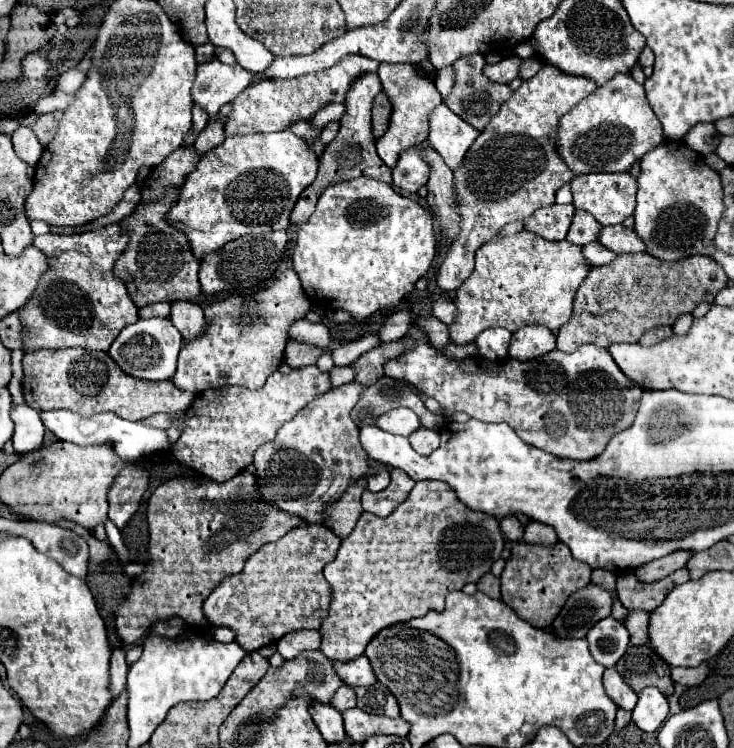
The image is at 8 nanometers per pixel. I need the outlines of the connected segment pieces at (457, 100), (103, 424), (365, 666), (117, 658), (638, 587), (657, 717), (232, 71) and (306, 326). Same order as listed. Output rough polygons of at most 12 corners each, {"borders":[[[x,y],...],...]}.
{"borders":[[[483,54],[459,58],[447,106],[477,130],[513,90],[493,84]],[[69,410],[41,412],[59,440],[109,444],[123,460],[169,450],[167,432],[143,422]],[[365,656],[333,662],[343,684],[371,686],[377,682]],[[125,650],[111,656],[111,694],[117,698],[125,690],[129,666]],[[681,568],[657,582],[617,578],[617,598],[627,610],[655,610],[689,580]],[[645,688],[633,708],[633,724],[657,732],[669,704],[657,688]],[[219,60],[199,64],[193,100],[215,118],[253,74]],[[301,318],[289,326],[289,340],[327,350],[331,336],[321,322]]]}

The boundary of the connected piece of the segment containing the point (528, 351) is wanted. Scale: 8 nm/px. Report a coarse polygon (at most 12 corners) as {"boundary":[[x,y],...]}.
{"boundary":[[545,326],[511,336],[509,358],[531,360],[555,348]]}

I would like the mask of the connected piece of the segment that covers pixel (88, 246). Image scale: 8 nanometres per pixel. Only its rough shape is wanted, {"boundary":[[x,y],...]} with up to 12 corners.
{"boundary":[[121,224],[33,246],[25,352],[107,352],[139,320],[113,264]]}

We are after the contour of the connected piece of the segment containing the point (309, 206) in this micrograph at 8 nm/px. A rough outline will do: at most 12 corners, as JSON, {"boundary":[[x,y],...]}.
{"boundary":[[377,72],[361,74],[345,98],[341,130],[293,212],[301,226],[325,188],[371,176],[391,182],[375,152],[369,106]]}

